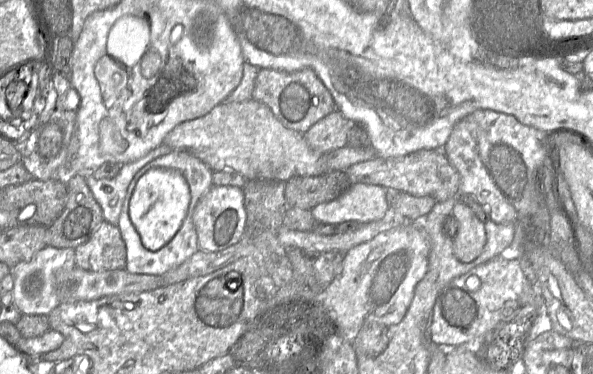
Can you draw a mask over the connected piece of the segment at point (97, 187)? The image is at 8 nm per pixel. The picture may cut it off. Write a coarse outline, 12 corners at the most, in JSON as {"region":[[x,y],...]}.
{"region":[[161,144],[111,179],[85,174],[104,221],[117,225],[136,173],[171,150]]}

